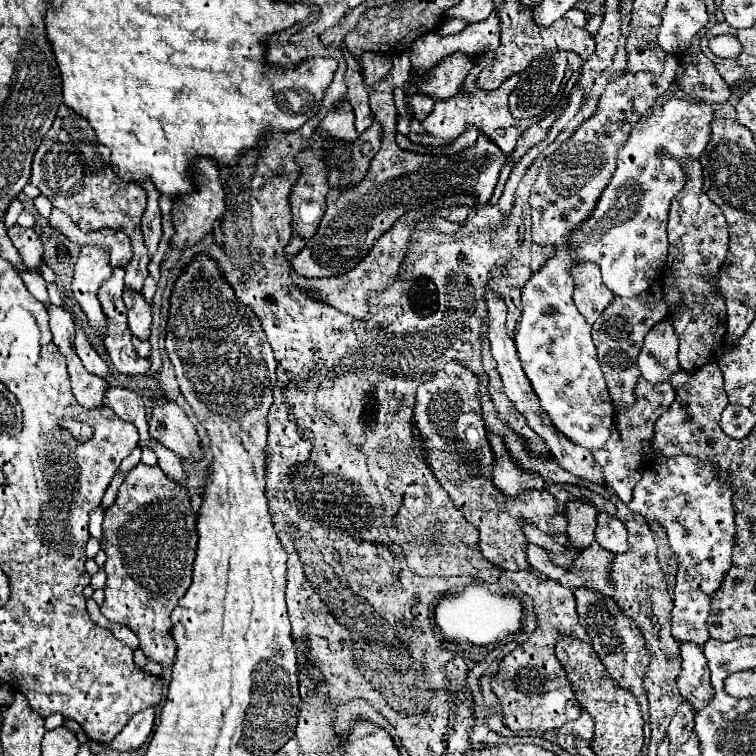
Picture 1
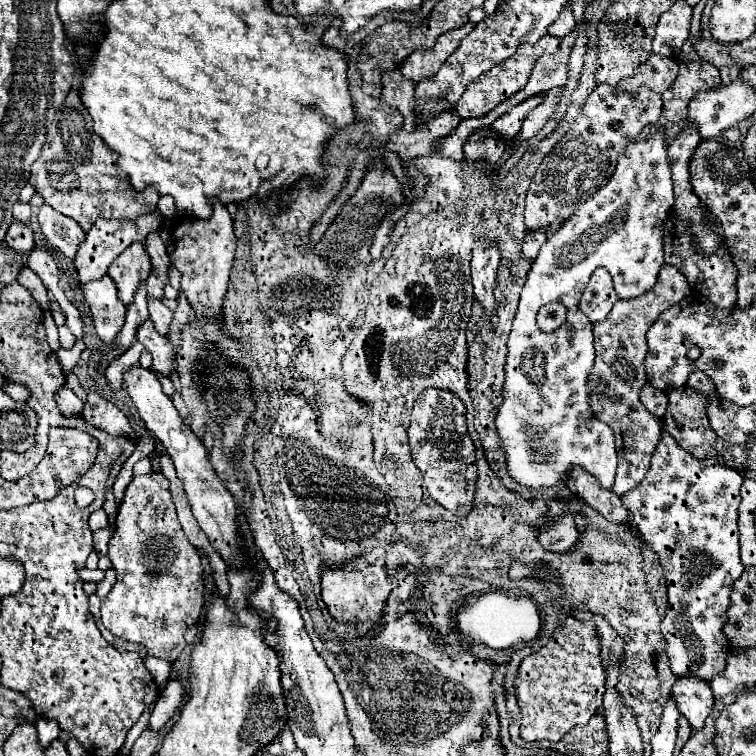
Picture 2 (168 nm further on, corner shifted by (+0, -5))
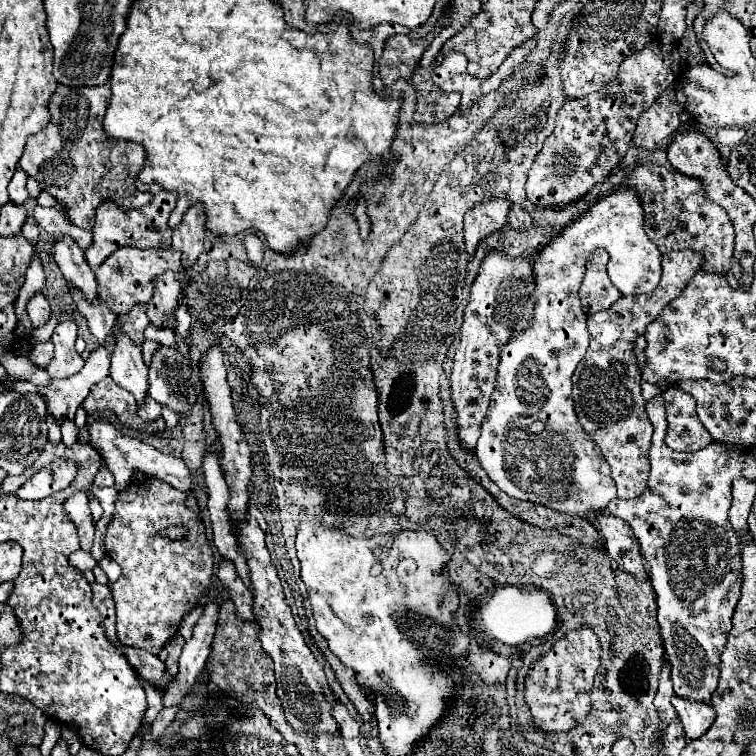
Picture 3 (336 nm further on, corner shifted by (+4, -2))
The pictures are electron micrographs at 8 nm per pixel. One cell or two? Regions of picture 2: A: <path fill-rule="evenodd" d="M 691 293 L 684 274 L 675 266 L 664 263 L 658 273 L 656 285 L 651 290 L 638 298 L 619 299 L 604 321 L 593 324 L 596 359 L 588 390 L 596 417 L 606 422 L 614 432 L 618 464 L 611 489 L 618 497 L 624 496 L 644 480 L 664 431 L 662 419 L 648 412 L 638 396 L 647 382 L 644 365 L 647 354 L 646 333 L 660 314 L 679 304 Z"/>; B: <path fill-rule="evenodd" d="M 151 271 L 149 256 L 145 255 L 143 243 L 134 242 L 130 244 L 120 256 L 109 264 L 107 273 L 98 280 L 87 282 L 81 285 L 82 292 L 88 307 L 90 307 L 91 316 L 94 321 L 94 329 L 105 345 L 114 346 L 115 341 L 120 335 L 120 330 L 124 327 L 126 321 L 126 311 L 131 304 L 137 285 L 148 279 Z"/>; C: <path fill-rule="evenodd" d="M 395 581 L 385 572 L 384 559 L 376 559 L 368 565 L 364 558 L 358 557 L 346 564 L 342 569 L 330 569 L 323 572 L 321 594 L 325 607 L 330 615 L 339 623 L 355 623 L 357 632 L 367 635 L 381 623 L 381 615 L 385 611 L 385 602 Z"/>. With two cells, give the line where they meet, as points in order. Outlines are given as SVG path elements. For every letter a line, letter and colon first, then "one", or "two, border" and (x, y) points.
A: one
B: two, border (107, 272), (115, 283), (119, 299), (126, 307)
C: one

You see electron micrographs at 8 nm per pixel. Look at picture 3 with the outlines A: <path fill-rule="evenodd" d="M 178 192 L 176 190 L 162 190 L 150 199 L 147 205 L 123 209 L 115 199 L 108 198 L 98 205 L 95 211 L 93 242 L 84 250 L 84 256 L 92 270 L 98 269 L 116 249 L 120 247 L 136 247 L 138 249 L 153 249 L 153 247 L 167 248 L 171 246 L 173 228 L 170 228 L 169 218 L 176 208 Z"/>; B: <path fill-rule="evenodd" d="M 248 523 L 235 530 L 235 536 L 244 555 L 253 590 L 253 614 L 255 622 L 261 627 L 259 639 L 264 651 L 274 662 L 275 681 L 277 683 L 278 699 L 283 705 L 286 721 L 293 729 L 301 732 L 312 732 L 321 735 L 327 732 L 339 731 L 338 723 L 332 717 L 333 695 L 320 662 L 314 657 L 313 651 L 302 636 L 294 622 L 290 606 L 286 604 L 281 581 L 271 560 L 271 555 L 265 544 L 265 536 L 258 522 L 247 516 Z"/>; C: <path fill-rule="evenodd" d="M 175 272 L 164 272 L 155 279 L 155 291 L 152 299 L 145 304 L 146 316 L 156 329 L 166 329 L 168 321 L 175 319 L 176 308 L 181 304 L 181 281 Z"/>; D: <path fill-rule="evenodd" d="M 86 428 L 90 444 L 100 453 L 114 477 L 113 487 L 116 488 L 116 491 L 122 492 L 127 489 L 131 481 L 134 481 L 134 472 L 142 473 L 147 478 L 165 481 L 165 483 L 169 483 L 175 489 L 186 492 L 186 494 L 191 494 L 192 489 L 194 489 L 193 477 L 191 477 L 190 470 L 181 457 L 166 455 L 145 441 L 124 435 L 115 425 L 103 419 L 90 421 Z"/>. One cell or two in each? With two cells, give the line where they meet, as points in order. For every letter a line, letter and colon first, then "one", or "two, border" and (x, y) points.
A: one
B: one
C: one
D: one

